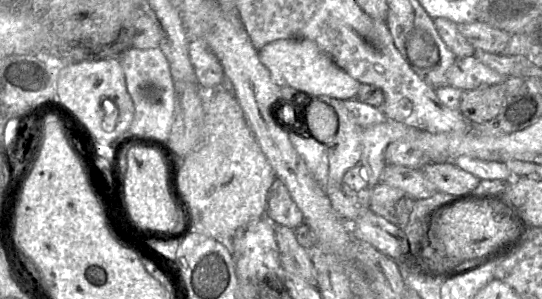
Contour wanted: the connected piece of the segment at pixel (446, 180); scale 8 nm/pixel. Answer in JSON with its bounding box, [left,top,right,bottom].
[421,162,480,197]

